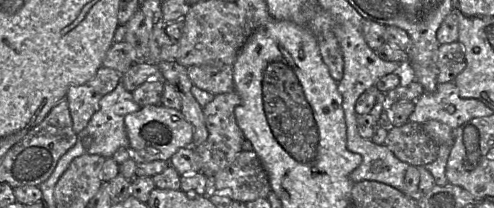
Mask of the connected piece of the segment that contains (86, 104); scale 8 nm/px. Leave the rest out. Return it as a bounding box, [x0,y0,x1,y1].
[66,66,121,133]

